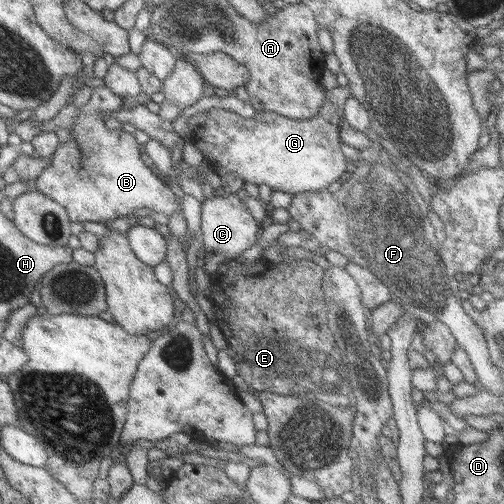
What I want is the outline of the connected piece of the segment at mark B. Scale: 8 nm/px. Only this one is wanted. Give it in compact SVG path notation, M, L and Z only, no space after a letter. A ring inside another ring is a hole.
M103 84L94 87L88 103L78 106L81 114L75 120L75 125L69 128L72 140L59 144L52 156L54 158L52 165L46 167L35 181L34 191L54 200L56 204L62 205L71 222L106 224L107 220L132 215L134 211L141 208L164 214L168 219L181 211L180 201L176 200L178 198L177 189L164 183L155 171L144 164L140 154L141 145L136 142L134 134L122 129L108 129L105 121L101 119L103 112L117 111L121 108L124 103L122 100L122 97L116 96Z

